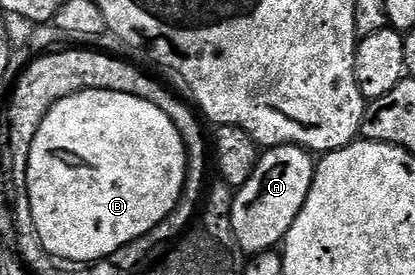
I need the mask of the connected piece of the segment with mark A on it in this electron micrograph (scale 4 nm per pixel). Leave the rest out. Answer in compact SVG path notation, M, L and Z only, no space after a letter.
M297 144L267 149L258 160L248 182L235 191L228 224L237 244L248 256L275 249L286 237L311 189L317 168L313 155Z

